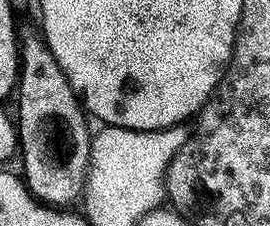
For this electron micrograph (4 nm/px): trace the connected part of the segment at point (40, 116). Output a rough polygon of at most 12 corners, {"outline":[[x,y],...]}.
{"outline":[[42,30],[19,36],[22,177],[84,198],[92,129]]}

